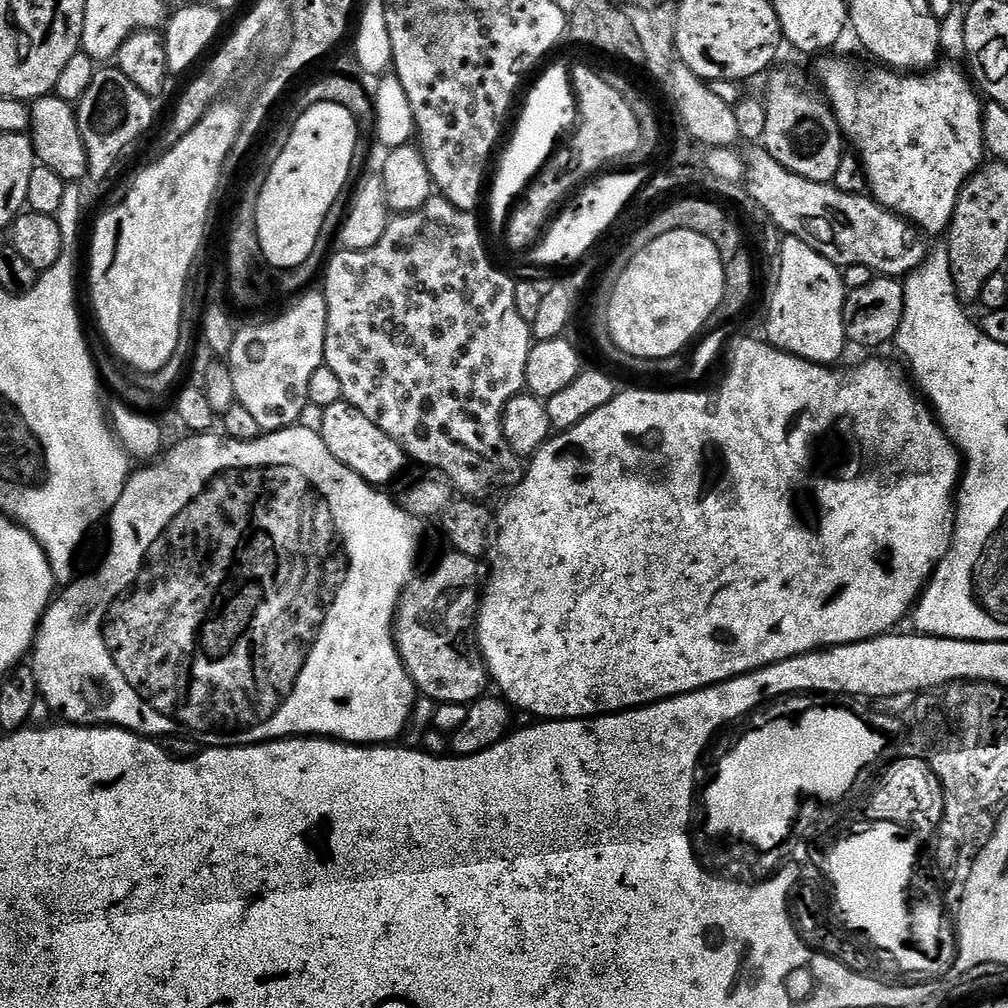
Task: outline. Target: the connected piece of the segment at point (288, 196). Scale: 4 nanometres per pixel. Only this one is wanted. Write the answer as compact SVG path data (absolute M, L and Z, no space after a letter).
M322 102L310 106L310 110L306 110L306 114L298 118L258 198L256 239L263 263L265 260L270 267L276 268L275 270L287 270L302 266L302 262L306 262L310 254L314 254L314 242L318 242L318 234L322 234L322 222L326 222L326 214L330 214L330 206L334 206L334 198L345 195L349 187L350 162L354 162L354 146L359 133L354 114L350 114L346 106L334 102Z

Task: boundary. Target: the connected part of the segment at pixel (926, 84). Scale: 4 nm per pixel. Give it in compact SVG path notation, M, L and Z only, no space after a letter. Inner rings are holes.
M828 60L824 64L824 92L845 141L854 147L864 165L867 191L889 212L915 224L925 237L943 237L948 231L954 206L964 183L985 163L982 138L984 104L981 93L963 67L941 63L923 74L901 74L879 70L859 76L848 60Z

